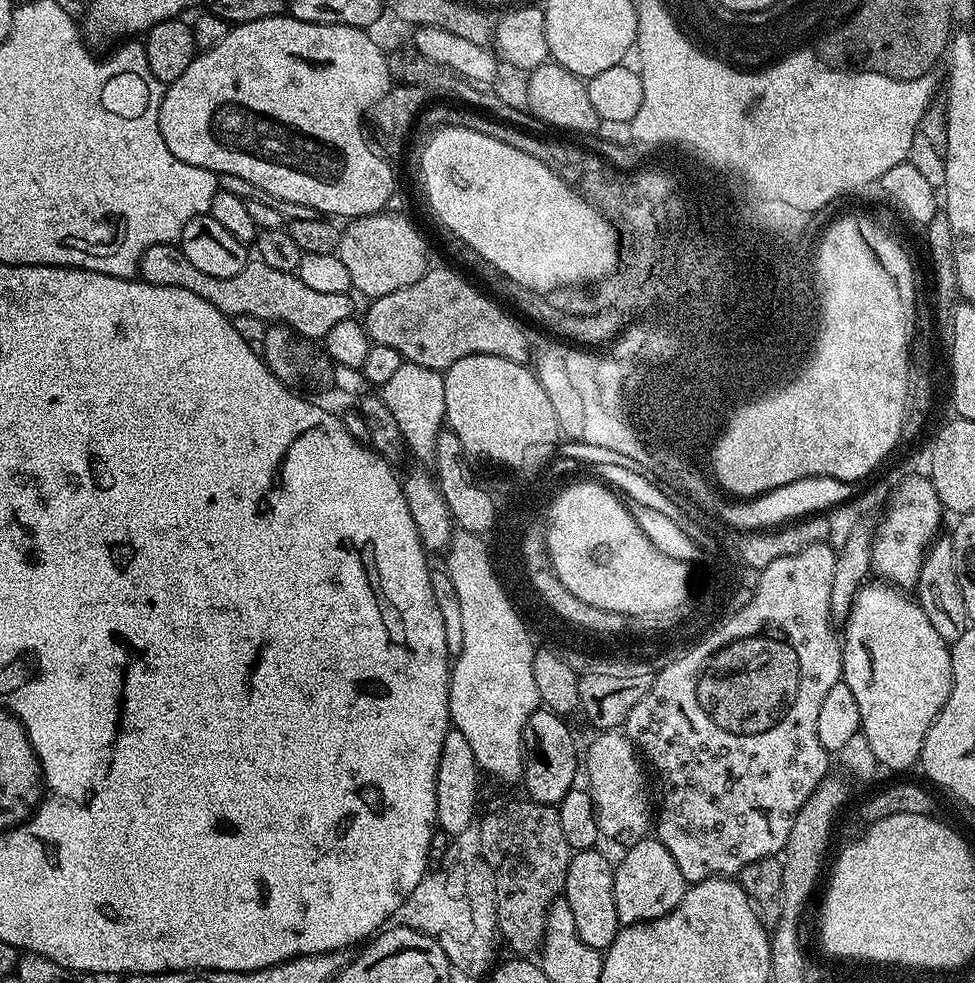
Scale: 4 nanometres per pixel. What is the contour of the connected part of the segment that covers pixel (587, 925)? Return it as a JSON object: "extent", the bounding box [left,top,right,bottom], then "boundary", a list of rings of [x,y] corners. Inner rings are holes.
{"extent":[562,850,622,950],"boundary":[[[600,850],[576,852],[566,871],[562,896],[574,914],[574,930],[578,930],[578,938],[582,938],[586,946],[607,950],[622,927],[618,910],[614,910],[613,861],[608,861]]]}

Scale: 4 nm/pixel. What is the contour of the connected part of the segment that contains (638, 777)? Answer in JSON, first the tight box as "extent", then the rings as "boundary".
{"extent":[586,730,654,846],"boundary":[[[608,730],[596,736],[586,754],[586,788],[594,802],[595,820],[603,839],[631,846],[647,837],[654,818],[645,765],[636,746],[624,733]]]}

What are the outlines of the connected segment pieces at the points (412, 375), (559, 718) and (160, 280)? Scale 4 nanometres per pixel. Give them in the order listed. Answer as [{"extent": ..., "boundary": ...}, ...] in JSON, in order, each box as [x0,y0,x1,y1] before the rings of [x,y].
[{"extent":[380,361,445,467],"boundary":[[[403,361],[397,373],[386,382],[380,395],[390,409],[390,414],[402,430],[404,444],[409,447],[413,456],[425,467],[433,467],[437,456],[437,434],[445,425],[445,380],[439,369],[418,366],[416,363]]]},{"extent":[522,708,577,805],"boundary":[[[537,708],[524,727],[524,774],[522,785],[527,799],[538,803],[559,805],[562,798],[577,783],[576,740],[570,729],[564,725],[563,715],[556,715],[547,708]]]},{"extent":[138,244,354,342],"boundary":[[[155,244],[142,254],[138,276],[146,284],[190,290],[190,294],[198,294],[198,298],[210,302],[214,310],[226,317],[253,316],[265,322],[275,322],[291,328],[297,336],[311,342],[323,341],[336,323],[346,322],[354,316],[348,292],[325,294],[322,290],[314,290],[306,286],[299,276],[274,270],[259,258],[249,259],[248,265],[230,278],[214,278],[214,274],[198,270],[198,266],[194,266],[194,262],[190,262],[176,244]]]}]

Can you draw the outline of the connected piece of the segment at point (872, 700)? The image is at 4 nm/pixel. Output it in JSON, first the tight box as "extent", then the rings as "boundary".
{"extent":[842,582,952,772],"boundary":[[[887,582],[865,583],[852,603],[852,612],[842,628],[844,670],[842,683],[850,686],[860,707],[860,731],[866,736],[877,765],[900,772],[920,759],[930,726],[938,718],[952,689],[952,653],[949,641],[938,638],[930,618],[907,591]]]}

